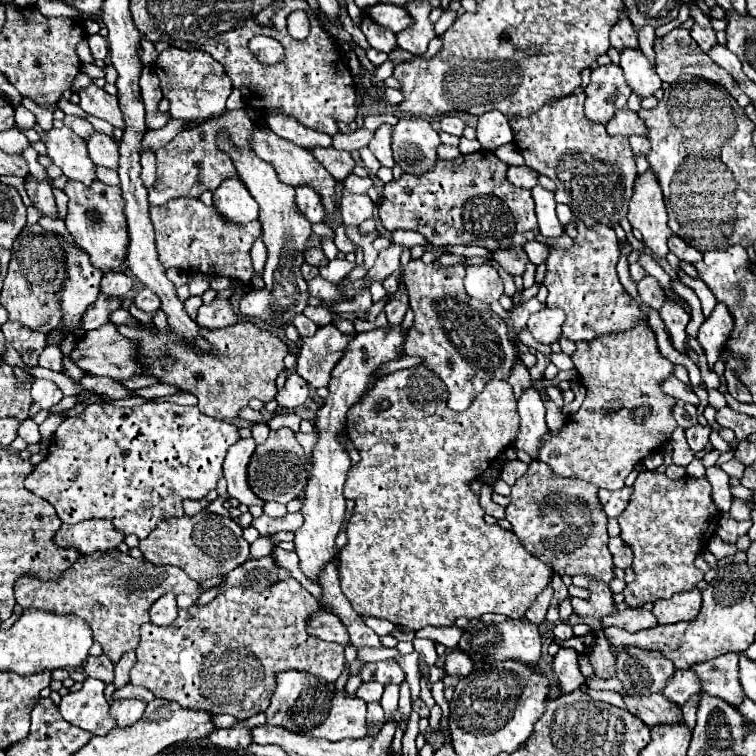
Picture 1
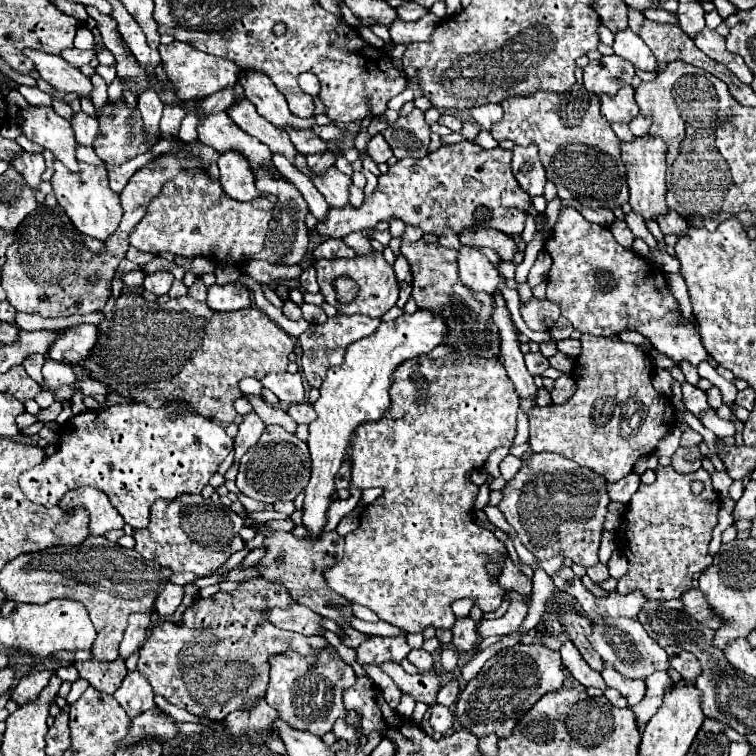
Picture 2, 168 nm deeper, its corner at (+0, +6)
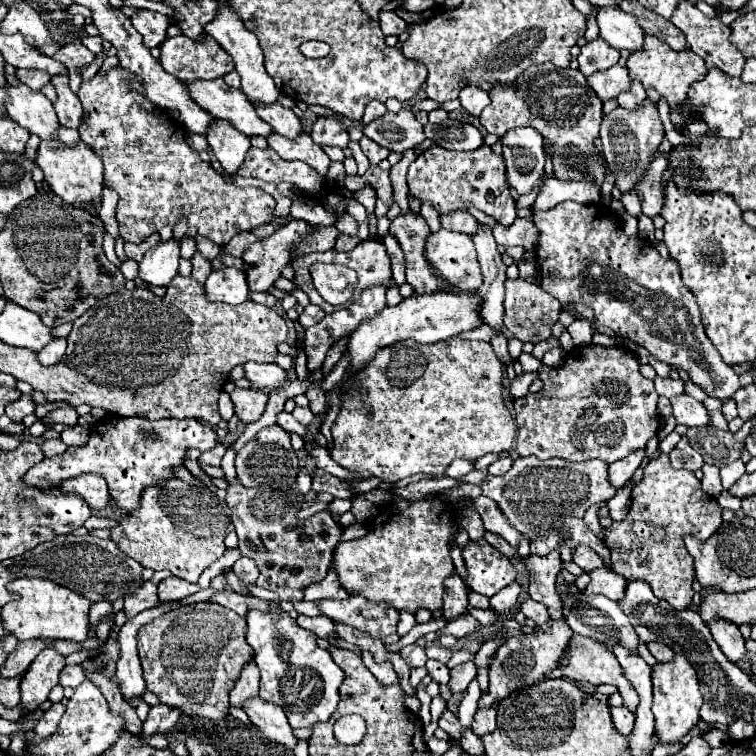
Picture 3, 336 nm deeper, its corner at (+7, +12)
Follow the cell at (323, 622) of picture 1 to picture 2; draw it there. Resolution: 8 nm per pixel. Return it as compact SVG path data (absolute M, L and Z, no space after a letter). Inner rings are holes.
M297 604L297 606L291 606L287 610L273 608L267 616L269 616L271 622L275 622L275 626L279 626L283 630L299 632L299 634L305 634L305 636L325 632L325 628L323 628L323 616L315 614L307 606L299 606Z

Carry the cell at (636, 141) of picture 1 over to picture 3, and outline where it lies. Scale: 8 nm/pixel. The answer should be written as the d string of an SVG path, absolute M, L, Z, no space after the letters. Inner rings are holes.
M632 80L630 88L628 88L628 90L624 90L624 92L618 96L618 104L620 104L622 108L636 110L636 108L640 108L640 106L642 106L644 98L646 98L646 92L644 92L644 88L642 88L640 80Z

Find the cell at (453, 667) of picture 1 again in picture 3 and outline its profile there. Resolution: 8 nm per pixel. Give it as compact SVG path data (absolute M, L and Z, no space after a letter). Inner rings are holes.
M458 574L448 576L448 580L444 582L446 590L444 590L444 616L448 620L458 618L460 614L466 614L466 606L468 606L468 588L464 584L464 580Z

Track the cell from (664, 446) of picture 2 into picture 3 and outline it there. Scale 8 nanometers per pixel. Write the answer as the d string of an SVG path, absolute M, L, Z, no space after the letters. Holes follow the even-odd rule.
M682 394L682 396L672 398L670 402L672 402L672 414L674 414L678 424L696 426L696 428L710 424L708 410L698 400L694 400L692 396Z

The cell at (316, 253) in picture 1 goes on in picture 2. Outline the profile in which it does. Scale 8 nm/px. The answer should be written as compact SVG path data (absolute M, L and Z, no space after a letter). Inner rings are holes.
M327 238L313 250L313 256L317 260L319 258L355 258L355 250L349 248L341 238Z

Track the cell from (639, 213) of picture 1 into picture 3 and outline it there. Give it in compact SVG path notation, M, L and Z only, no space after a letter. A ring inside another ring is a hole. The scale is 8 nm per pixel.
M646 98L644 108L640 108L640 112L628 112L626 108L618 106L610 114L606 114L600 124L600 140L604 146L604 158L616 176L616 184L620 186L622 192L632 190L634 184L646 172L652 150L664 140L664 126L662 120L658 118L656 102Z

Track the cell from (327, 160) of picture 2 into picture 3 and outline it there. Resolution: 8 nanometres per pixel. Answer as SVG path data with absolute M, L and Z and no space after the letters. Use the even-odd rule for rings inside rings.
M318 116L310 136L318 146L340 146L340 148L344 148L350 140L348 130L334 116Z

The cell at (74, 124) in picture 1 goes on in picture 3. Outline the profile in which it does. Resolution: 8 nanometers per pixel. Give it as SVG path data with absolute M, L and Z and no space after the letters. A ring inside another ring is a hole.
M16 70L14 76L32 90L42 90L42 86L50 82L48 72L44 72L44 70Z

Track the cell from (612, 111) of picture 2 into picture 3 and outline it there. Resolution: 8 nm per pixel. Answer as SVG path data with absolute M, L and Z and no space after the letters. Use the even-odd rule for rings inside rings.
M614 64L612 68L608 68L604 72L594 72L592 76L588 76L588 84L594 88L594 92L598 94L600 100L616 98L622 90L626 90L630 86L628 68Z

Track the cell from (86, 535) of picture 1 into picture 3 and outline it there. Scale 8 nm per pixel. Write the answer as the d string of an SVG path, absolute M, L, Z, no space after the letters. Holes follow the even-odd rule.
M82 474L76 478L68 478L62 482L62 490L82 496L94 512L104 510L110 500L106 480L100 474Z

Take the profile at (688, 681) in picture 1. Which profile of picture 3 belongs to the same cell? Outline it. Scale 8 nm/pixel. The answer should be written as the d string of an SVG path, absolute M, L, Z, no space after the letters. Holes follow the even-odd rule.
M620 706L620 708L610 708L612 712L612 722L614 722L614 728L622 734L622 736L628 736L628 732L632 732L632 724L634 724L634 714L626 708L626 706Z

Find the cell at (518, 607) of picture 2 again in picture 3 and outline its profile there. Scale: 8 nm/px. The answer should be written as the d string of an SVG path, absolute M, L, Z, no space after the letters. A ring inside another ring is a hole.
M514 580L512 584L508 584L506 588L502 588L502 592L494 594L490 598L490 608L496 612L496 614L508 614L516 604L518 604L518 598L520 598L520 582Z

